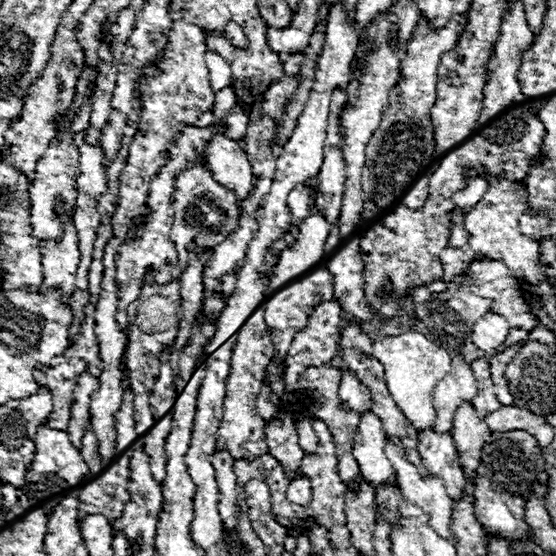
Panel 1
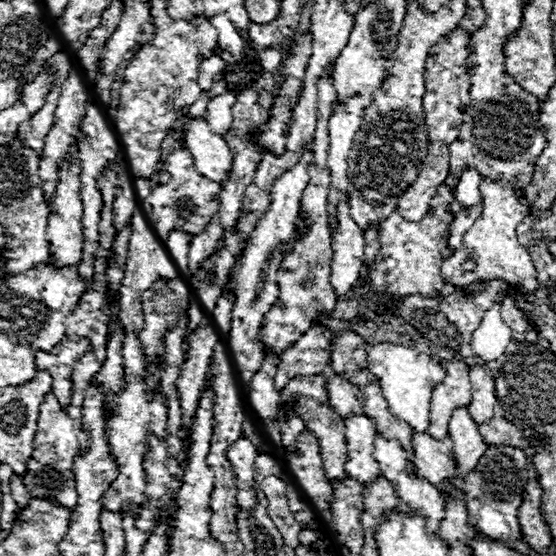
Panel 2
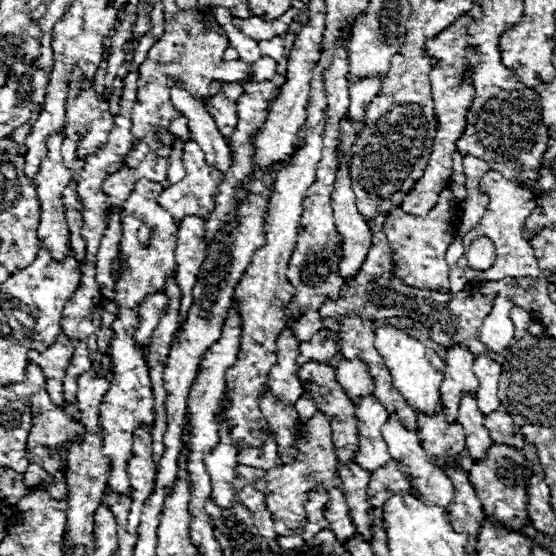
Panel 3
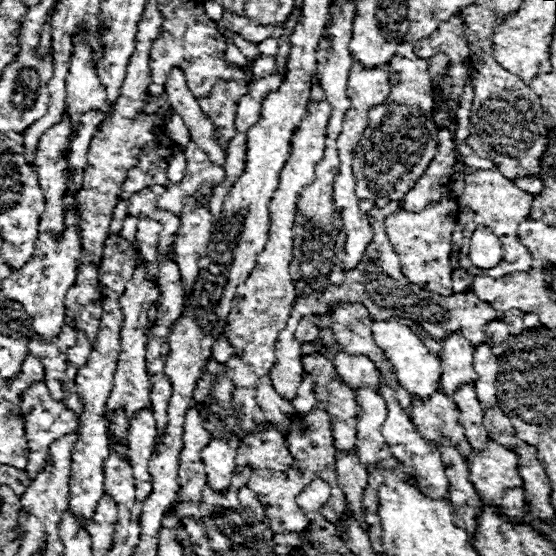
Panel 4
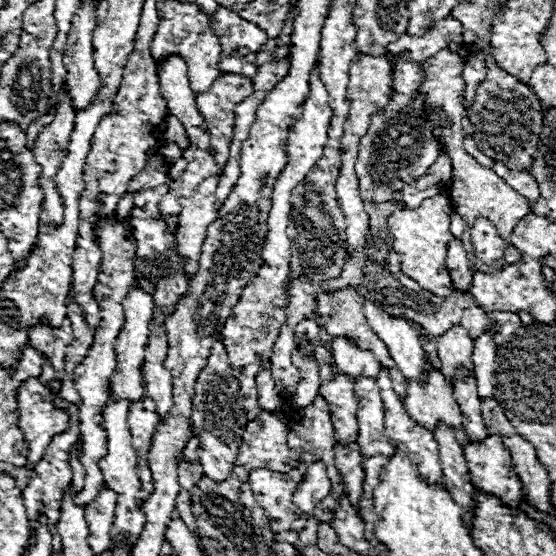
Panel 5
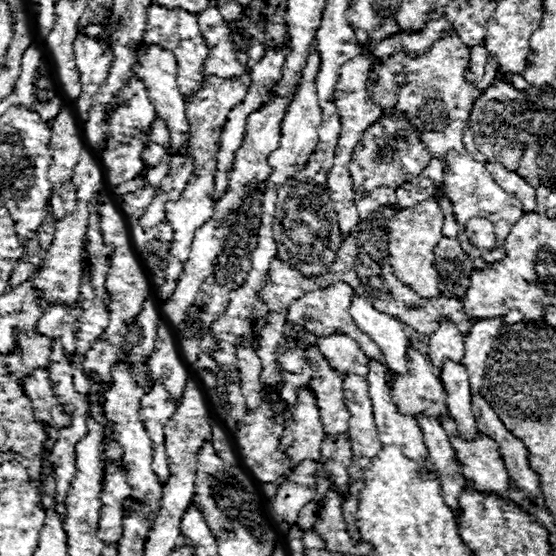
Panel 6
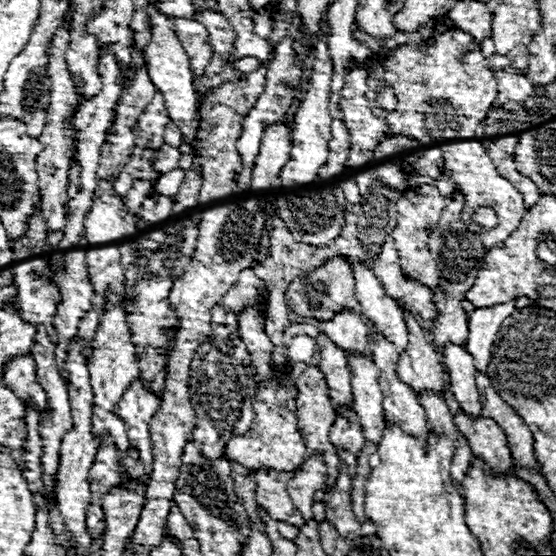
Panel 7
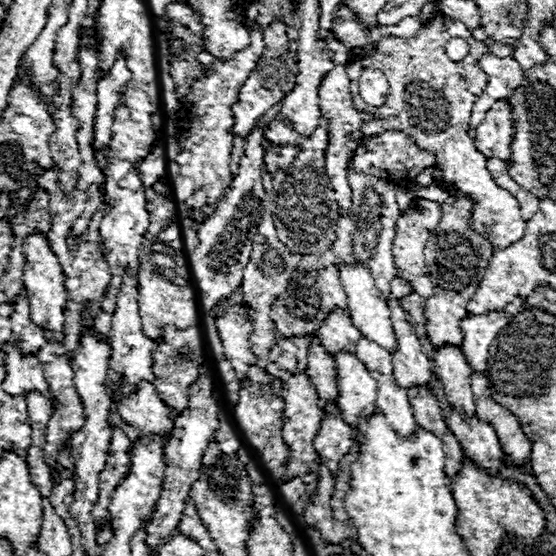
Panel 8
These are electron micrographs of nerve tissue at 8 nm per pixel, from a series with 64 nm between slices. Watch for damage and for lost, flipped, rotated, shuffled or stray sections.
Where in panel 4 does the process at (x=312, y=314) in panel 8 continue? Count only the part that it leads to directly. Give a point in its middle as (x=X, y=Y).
(x=350, y=321)

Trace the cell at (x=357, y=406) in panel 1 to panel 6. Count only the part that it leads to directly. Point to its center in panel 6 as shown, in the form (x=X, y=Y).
(x=344, y=353)

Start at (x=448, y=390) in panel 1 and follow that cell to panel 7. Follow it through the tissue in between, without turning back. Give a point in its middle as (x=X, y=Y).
(x=457, y=251)

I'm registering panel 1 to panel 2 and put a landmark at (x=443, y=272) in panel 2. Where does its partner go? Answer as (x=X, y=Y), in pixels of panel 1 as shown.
(x=443, y=258)

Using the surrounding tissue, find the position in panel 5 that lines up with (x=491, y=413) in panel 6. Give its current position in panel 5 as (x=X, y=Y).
(x=499, y=409)

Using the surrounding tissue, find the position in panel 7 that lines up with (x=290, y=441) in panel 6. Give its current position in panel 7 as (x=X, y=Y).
(x=301, y=430)

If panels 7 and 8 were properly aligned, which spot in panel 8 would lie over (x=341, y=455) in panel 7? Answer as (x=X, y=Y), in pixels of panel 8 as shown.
(x=325, y=465)

